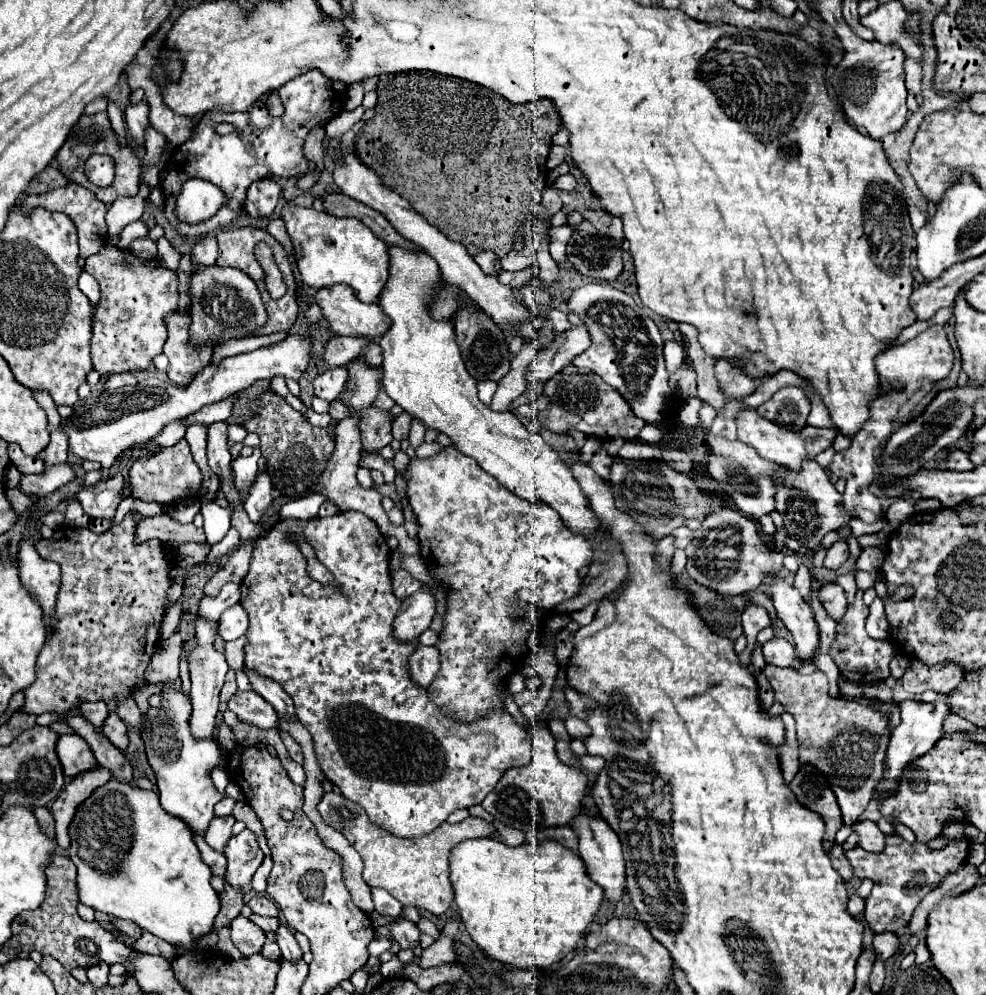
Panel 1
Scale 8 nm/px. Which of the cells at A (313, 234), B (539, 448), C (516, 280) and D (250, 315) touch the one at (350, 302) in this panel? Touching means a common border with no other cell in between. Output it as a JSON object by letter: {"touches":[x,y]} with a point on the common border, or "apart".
{"A":{"touches":[351,290]},"B":{"touches":[388,317]},"C":"apart","D":"apart"}

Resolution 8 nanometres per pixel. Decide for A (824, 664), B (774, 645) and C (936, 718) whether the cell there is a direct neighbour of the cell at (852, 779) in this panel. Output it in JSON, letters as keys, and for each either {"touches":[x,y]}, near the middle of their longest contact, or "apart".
{"A":{"touches":[828,684]},"B":{"touches":[779,666]},"C":{"touches":[887,745]}}

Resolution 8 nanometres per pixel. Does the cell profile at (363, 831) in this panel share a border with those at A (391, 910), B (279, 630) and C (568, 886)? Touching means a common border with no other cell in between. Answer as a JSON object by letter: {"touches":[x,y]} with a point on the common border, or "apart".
{"A":{"touches":[390,894]},"B":{"touches":[383,827]},"C":{"touches":[449,857]}}

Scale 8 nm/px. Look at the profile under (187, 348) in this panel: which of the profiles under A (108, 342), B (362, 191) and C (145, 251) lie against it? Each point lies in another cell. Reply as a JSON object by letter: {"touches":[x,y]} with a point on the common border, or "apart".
{"A":{"touches":[166,329]},"B":"apart","C":"apart"}

